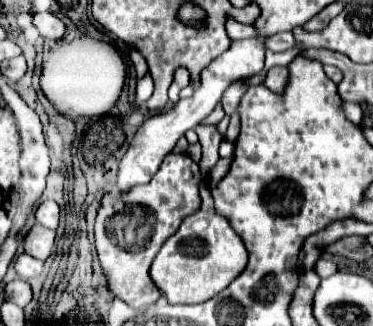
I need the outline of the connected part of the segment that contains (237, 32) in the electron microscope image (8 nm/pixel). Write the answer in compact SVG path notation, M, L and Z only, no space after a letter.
M228 19L228 21L226 21L226 33L228 33L230 39L244 39L244 37L250 37L250 35L254 35L252 29L254 29L254 27L242 25L242 23L234 21L234 19Z

